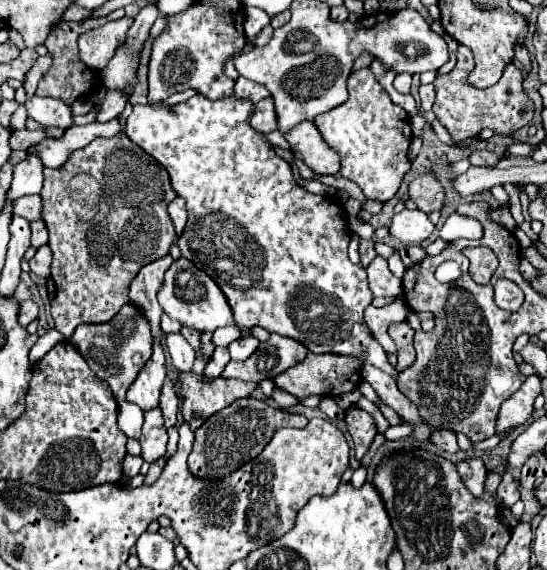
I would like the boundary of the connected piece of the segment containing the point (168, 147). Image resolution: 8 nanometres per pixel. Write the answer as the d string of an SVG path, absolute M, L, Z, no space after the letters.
M194 95L192 99L178 103L174 107L168 107L164 103L146 103L146 105L134 105L134 111L130 113L130 117L126 119L126 127L124 133L128 135L128 139L132 143L136 143L140 149L144 149L148 155L152 155L160 165L166 167L166 171L170 173L172 179L172 187L174 191L186 199L186 211L188 211L188 223L184 233L178 237L178 247L182 251L182 257L190 259L196 267L200 267L202 271L206 271L208 267L208 275L218 283L218 287L224 291L230 307L234 314L234 319L241 327L264 327L270 333L280 333L286 337L292 337L300 343L304 343L312 353L338 353L338 355L354 355L354 357L362 357L362 371L364 371L364 379L376 389L378 397L392 407L404 421L408 423L420 423L420 413L416 411L416 405L412 401L408 401L408 397L396 387L396 375L398 371L388 363L386 351L382 349L382 345L370 335L368 325L364 325L364 309L372 303L372 291L368 287L368 275L364 271L362 265L354 265L348 259L348 243L350 243L350 227L348 227L348 217L344 211L344 205L334 199L334 197L326 197L326 195L314 195L308 193L304 187L300 187L294 179L292 167L280 159L268 145L268 141L264 139L262 133L256 133L250 125L248 125L248 115L252 113L252 103L248 99L220 99L220 101L212 101L206 99L204 95Z

